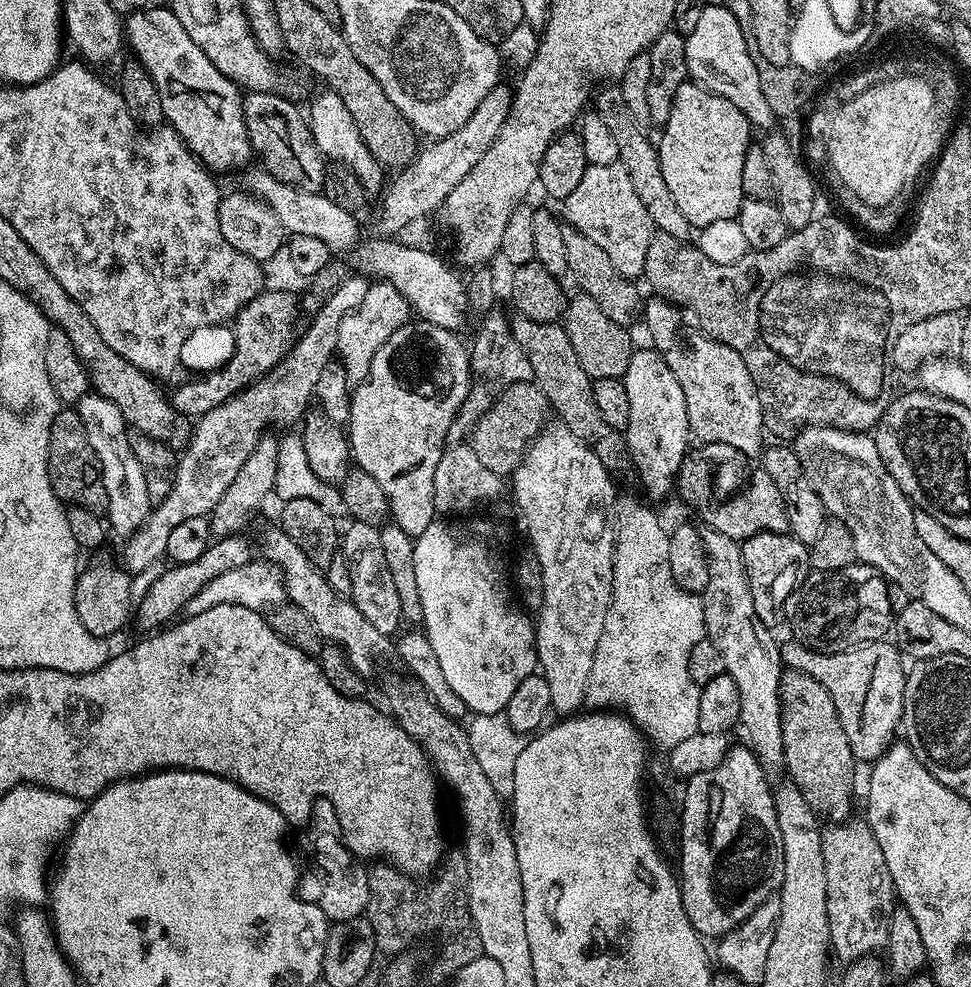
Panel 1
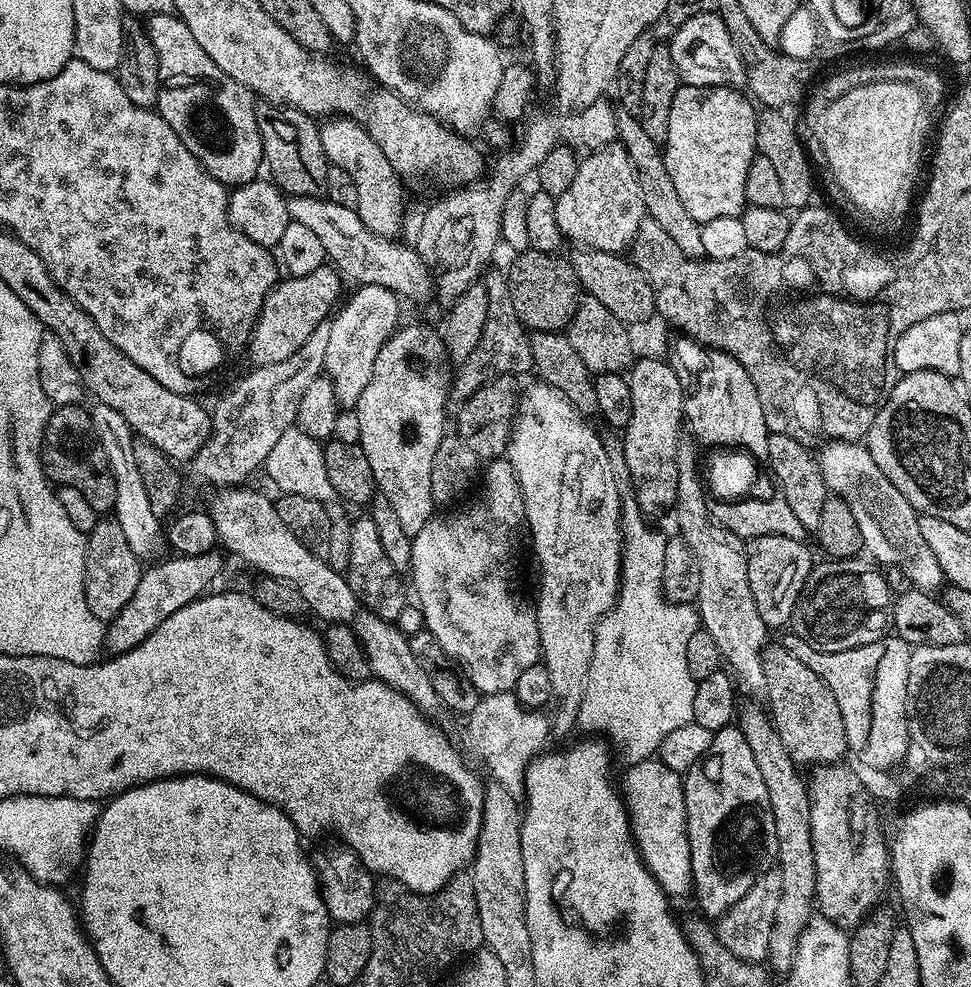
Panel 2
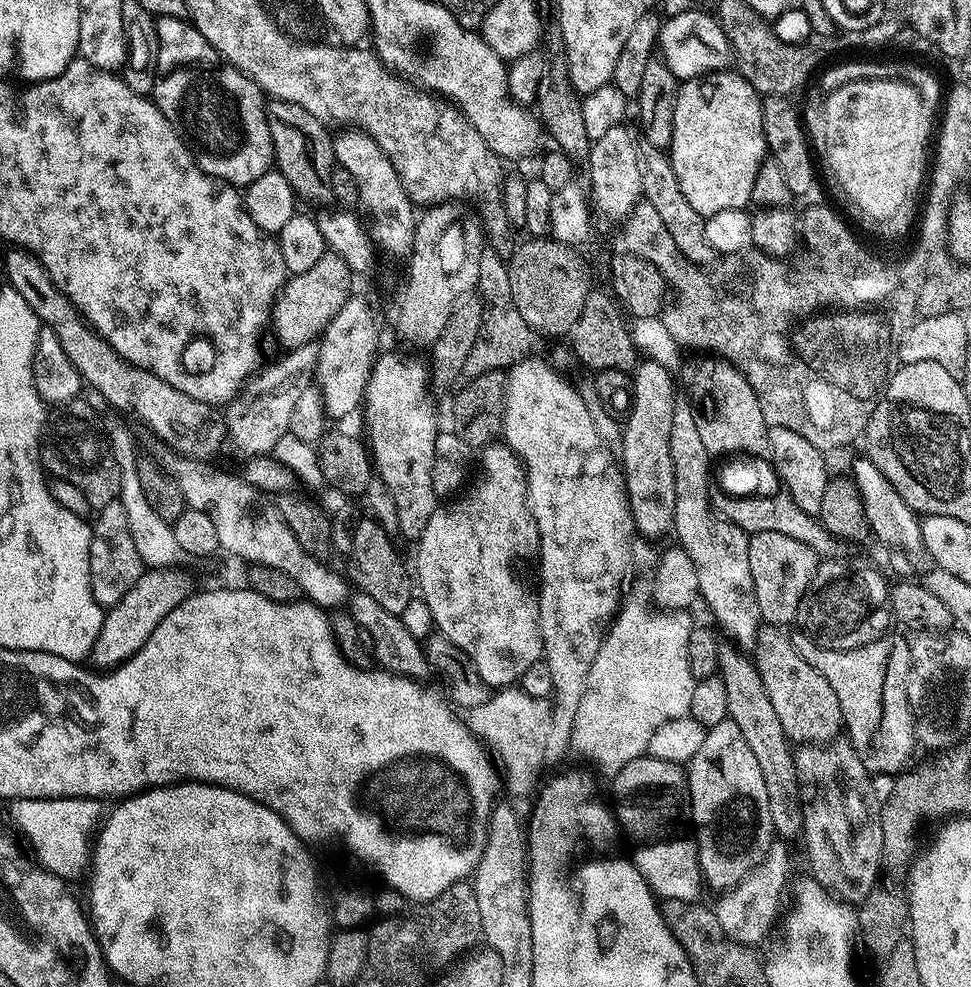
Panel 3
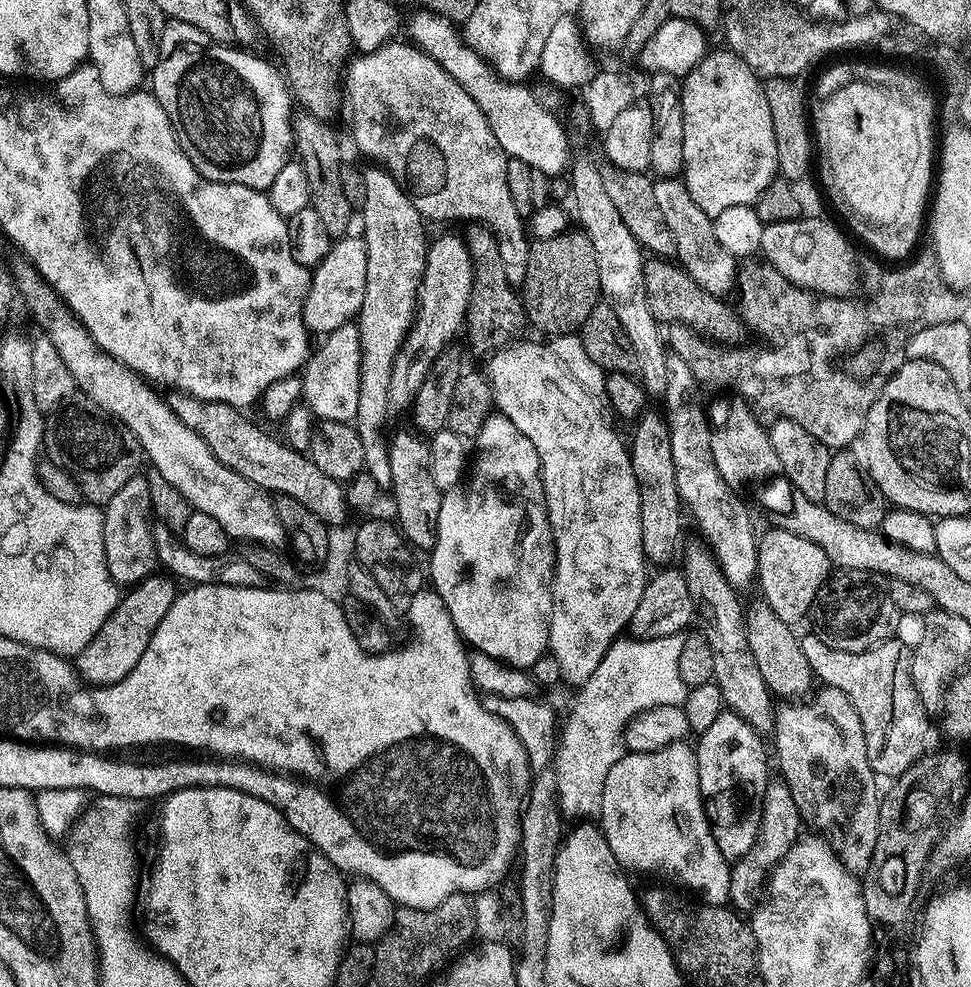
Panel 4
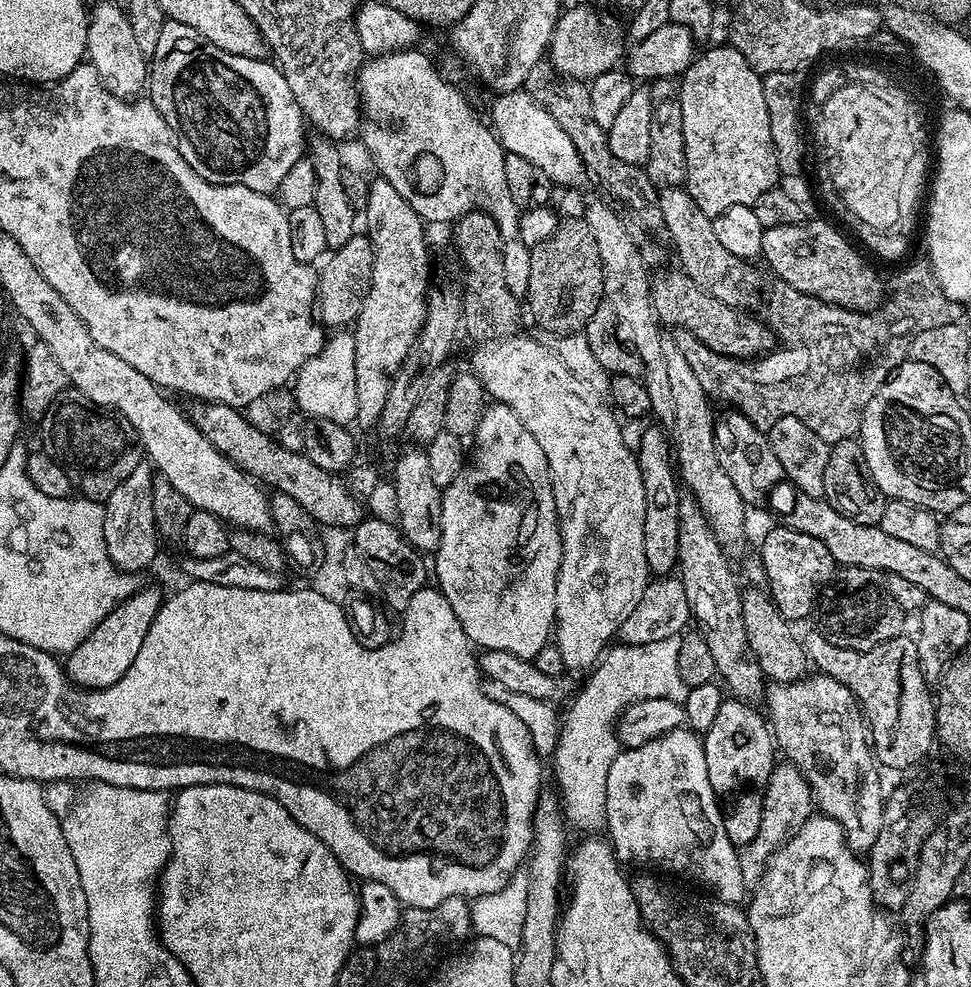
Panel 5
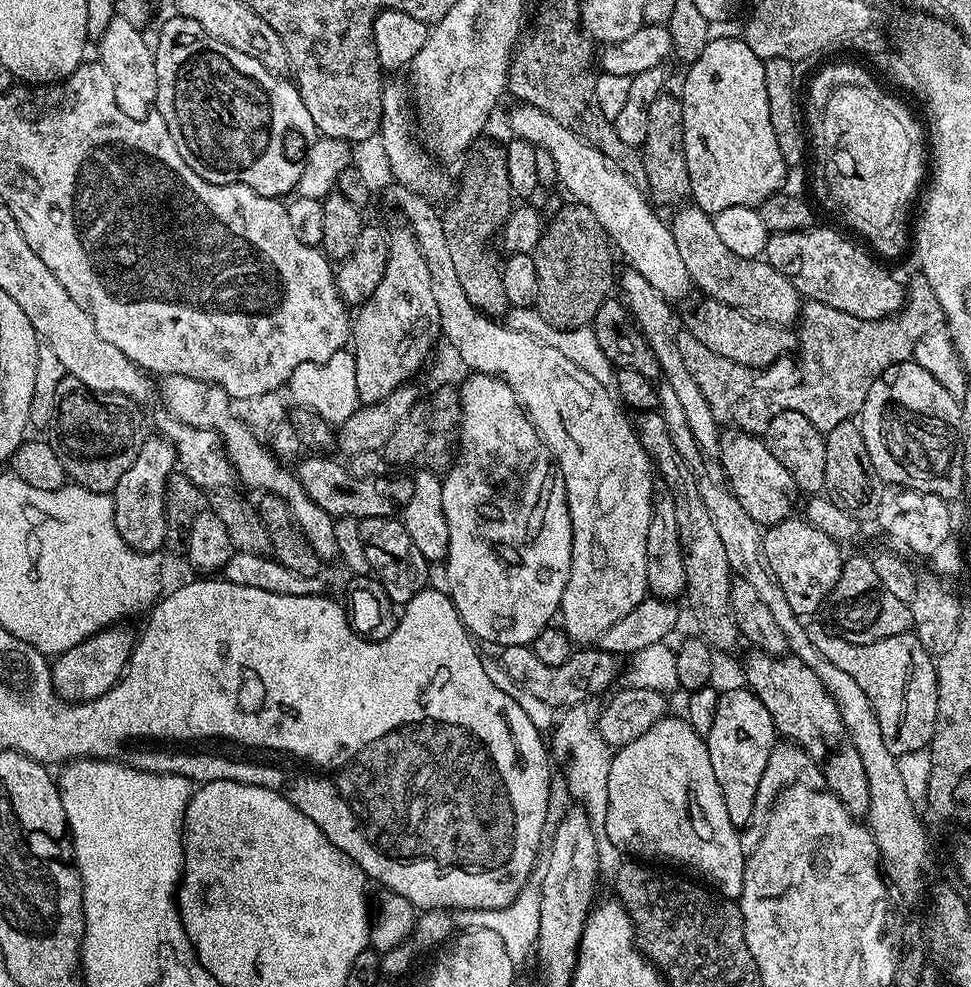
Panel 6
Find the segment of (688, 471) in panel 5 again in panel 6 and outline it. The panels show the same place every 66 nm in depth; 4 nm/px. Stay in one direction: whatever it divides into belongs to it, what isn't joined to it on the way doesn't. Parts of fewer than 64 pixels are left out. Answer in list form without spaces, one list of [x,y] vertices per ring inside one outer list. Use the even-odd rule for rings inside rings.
[[[629,267],[623,276],[621,273],[618,288],[624,291],[622,298],[628,312],[635,320],[650,348],[654,350],[654,358],[658,358],[663,383],[669,384],[674,389],[680,405],[682,405],[682,411],[686,413],[686,422],[690,422],[690,434],[694,434],[701,453],[715,453],[720,446],[722,428],[716,423],[702,390],[698,390],[698,382],[694,382],[694,378],[690,378],[690,370],[686,370],[686,362],[682,362],[682,353],[678,350],[678,334],[682,330],[681,317],[679,320],[675,310],[672,309],[675,307],[668,299],[662,294],[658,294],[658,290],[654,290],[654,286],[650,286],[650,282],[646,282],[646,278],[642,278],[642,274],[638,274],[638,270],[632,267]]]

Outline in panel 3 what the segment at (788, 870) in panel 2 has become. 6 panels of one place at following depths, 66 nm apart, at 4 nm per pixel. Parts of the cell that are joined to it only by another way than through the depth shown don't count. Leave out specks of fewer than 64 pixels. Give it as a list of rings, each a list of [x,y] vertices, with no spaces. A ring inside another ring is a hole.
[[[732,642],[721,643],[718,650],[718,675],[722,682],[726,682],[728,719],[736,723],[738,730],[742,730],[742,738],[746,738],[746,743],[750,745],[754,759],[762,770],[766,794],[770,798],[773,833],[777,837],[799,837],[804,830],[804,805],[799,801],[800,783],[796,773],[794,748],[788,735],[782,730],[782,722],[778,722],[778,714],[770,703],[770,694],[766,694],[766,686],[762,686],[762,678],[753,657],[744,652],[747,651],[741,650]]]

